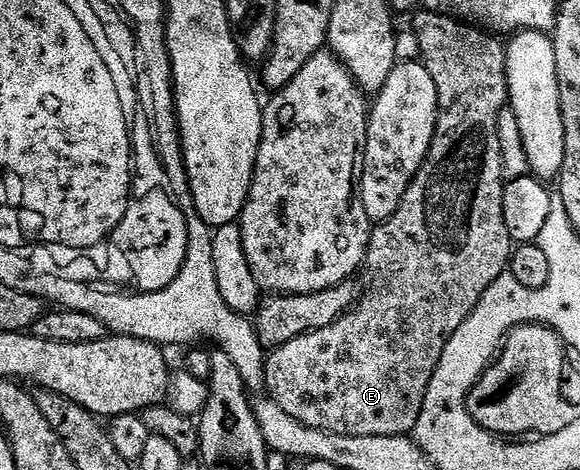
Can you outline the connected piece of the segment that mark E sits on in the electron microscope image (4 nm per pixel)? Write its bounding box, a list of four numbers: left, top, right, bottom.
[266,119,513,437]

